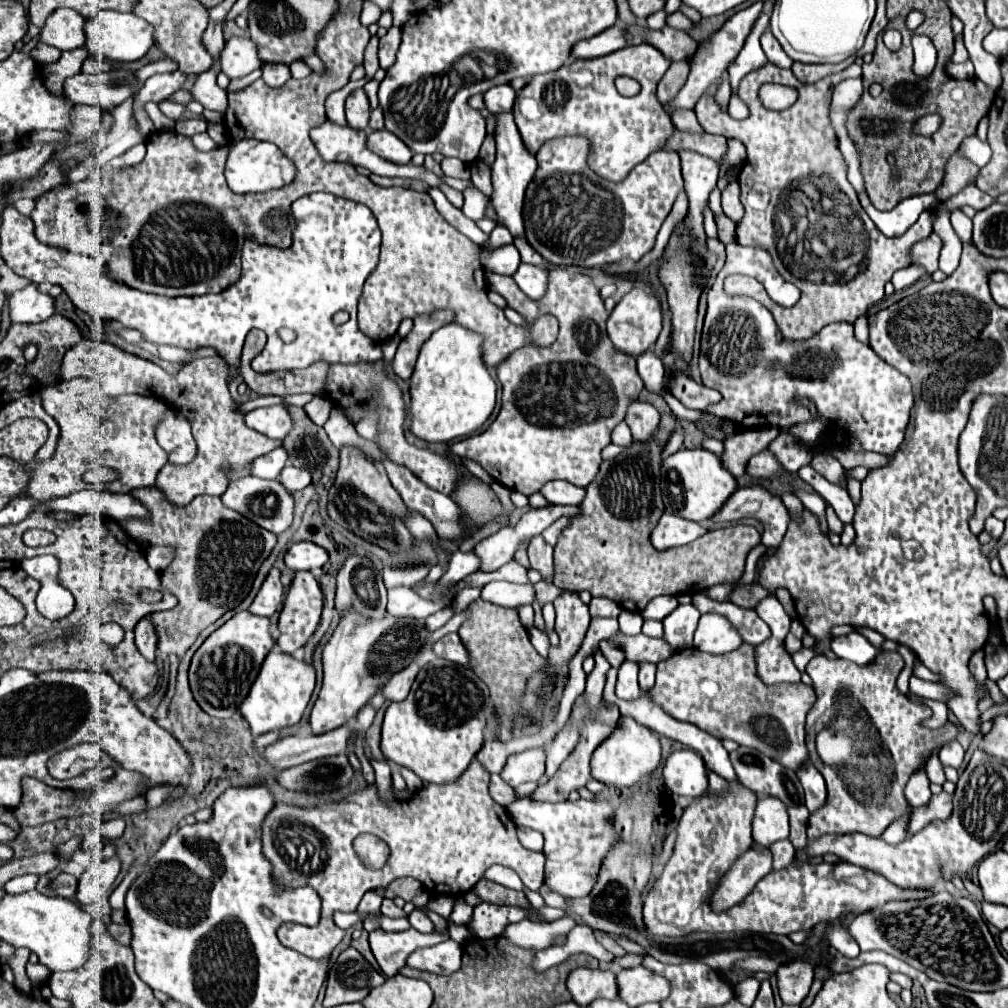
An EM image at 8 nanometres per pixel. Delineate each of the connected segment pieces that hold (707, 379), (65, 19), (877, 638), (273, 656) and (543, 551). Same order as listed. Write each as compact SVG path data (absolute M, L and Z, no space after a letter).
M735 242L726 246L725 268L718 273L715 284L707 292L707 311L703 334L701 334L701 352L699 352L699 370L701 380L707 388L717 388L723 398L717 404L707 406L703 412L715 416L717 420L729 420L739 430L761 428L763 420L769 426L779 428L779 432L789 432L801 422L811 422L807 408L793 402L795 396L807 396L815 402L819 420L827 424L825 436L817 442L817 450L841 448L853 436L863 450L893 454L903 442L911 408L913 408L913 388L907 376L897 368L891 368L881 360L869 344L863 344L855 338L853 326L847 322L833 322L819 330L817 336L809 340L787 340L781 336L771 312L757 300L743 296L729 296L724 290L724 280L729 274L727 264L735 264Z
M69 8L55 10L47 18L45 26L41 28L39 40L61 52L81 48L85 44L83 24L85 24L83 16L77 16L75 10L69 10Z
M855 626L855 632L863 634L875 648L881 648L881 644L883 644L883 640L885 640L879 632L875 632L875 630L871 630L871 628L865 628L865 626Z
M273 650L267 654L257 680L253 682L247 698L239 706L239 712L249 722L253 736L259 736L271 730L281 730L301 720L311 700L313 688L315 688L315 670L311 664L295 660L289 654L283 654L279 650Z
M535 536L529 544L529 562L531 568L541 572L543 578L553 576L553 548L541 536Z

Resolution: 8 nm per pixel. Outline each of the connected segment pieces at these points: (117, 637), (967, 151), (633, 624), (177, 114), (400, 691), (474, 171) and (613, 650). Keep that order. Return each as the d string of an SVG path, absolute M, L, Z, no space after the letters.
M107 623L102 626L102 640L111 646L115 646L124 637L123 629L116 623Z
M975 134L967 136L963 142L961 142L961 152L967 160L971 160L973 164L977 164L979 168L983 168L989 158L991 158L991 148L987 142L981 142Z
M621 610L621 614L619 614L619 616L627 616L627 624L619 624L619 630L621 630L623 634L629 634L629 636L633 636L633 634L639 634L639 632L641 632L641 626L643 626L641 614L637 614L637 612L627 612L627 610Z
M163 100L163 102L159 102L159 110L167 116L167 118L171 118L171 120L179 120L181 118L181 114L185 112L185 108L183 108L183 104L175 104L175 102L167 102L167 100Z
M411 662L407 668L395 672L389 678L389 682L385 684L385 688L383 688L385 698L389 702L401 702L401 700L405 700L407 694L409 694L409 690L411 690L411 684L413 684L417 672L419 672L419 666L415 662Z
M477 160L477 162L473 162L471 164L471 182L483 192L483 194L491 194L493 192L493 188L491 188L491 168L485 164L485 162L481 162L481 160Z
M603 640L599 646L601 646L601 652L605 654L605 658L609 660L609 664L611 664L611 666L619 668L619 666L625 662L625 656L623 656L623 652L621 652L617 646L613 646L611 642L605 642L605 640Z

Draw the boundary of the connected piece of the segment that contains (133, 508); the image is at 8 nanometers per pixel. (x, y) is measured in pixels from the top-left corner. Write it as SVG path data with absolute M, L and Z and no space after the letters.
M81 490L65 498L55 498L47 502L53 512L73 512L81 514L103 514L115 520L147 520L147 508L135 500L131 494L111 494L105 490Z

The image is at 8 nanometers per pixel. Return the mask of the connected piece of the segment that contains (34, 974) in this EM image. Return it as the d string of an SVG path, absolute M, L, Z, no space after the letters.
M27 964L27 976L33 980L33 982L45 982L49 978L49 970L43 966L43 964Z

